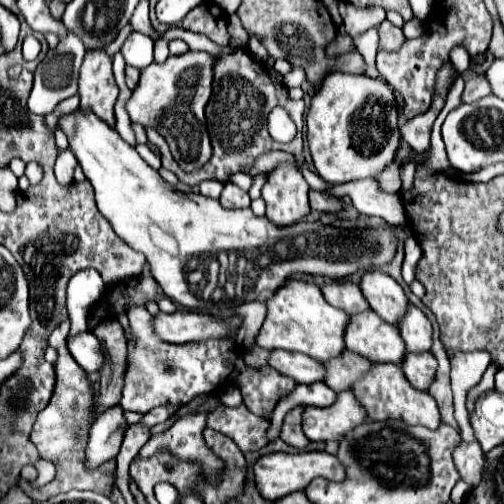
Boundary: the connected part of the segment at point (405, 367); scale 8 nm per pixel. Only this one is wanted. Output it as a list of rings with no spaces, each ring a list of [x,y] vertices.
[[[430,351],[424,353],[406,353],[402,361],[402,371],[408,377],[408,381],[420,389],[426,391],[434,379],[436,373],[436,359]]]

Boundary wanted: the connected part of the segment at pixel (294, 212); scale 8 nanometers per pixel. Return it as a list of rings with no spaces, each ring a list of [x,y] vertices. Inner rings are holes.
[[[280,163],[268,173],[262,187],[262,199],[266,201],[266,217],[278,225],[290,225],[310,213],[308,183],[302,177],[296,163]]]

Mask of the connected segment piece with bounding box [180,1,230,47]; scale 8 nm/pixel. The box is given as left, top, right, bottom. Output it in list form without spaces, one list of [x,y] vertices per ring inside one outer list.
[[[208,1],[206,5],[198,5],[194,11],[190,11],[180,23],[180,27],[194,31],[194,33],[202,33],[210,41],[218,43],[220,47],[230,45],[226,13],[222,9],[218,11],[216,3],[212,1]]]

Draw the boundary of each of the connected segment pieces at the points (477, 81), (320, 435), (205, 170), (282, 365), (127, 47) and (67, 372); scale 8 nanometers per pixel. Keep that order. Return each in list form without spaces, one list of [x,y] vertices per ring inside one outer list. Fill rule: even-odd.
[[[469,69],[464,73],[465,89],[462,94],[463,103],[473,103],[491,93],[490,85],[485,75],[472,73]]]
[[[340,391],[336,395],[336,401],[330,407],[312,407],[312,405],[304,405],[304,413],[302,413],[302,429],[304,435],[310,437],[310,441],[338,441],[342,435],[346,435],[346,431],[354,429],[358,423],[364,423],[366,419],[366,411],[364,407],[354,399],[352,391]]]
[[[238,49],[238,51],[232,51],[232,53],[216,55],[214,85],[212,85],[212,97],[206,105],[206,115],[208,115],[208,133],[210,133],[210,139],[212,139],[214,155],[204,167],[200,167],[192,173],[184,173],[173,158],[166,140],[158,131],[146,129],[150,143],[156,143],[156,147],[160,149],[162,166],[172,171],[182,183],[196,185],[204,179],[216,179],[216,181],[226,183],[226,179],[232,173],[252,167],[256,157],[262,155],[262,153],[268,153],[272,149],[282,149],[282,151],[298,155],[302,151],[304,101],[292,101],[284,87],[276,87],[276,91],[274,91],[274,85],[266,79],[262,65],[260,63],[254,65],[254,59],[250,57],[248,51]],[[276,105],[282,105],[290,113],[294,123],[298,125],[298,135],[294,137],[294,141],[290,141],[286,145],[276,143],[274,139],[270,139],[268,129],[266,129],[266,117],[268,117],[270,109],[276,107]]]
[[[276,349],[268,357],[268,365],[286,377],[292,377],[296,383],[308,385],[314,381],[322,381],[322,363],[310,359],[304,353]]]
[[[134,31],[122,45],[122,55],[126,63],[138,69],[148,67],[154,61],[152,51],[154,51],[154,41],[148,35],[142,35],[138,31]]]
[[[64,321],[48,337],[48,345],[58,351],[58,359],[54,363],[56,385],[54,385],[54,393],[50,397],[50,403],[38,415],[36,425],[32,429],[32,435],[30,435],[32,443],[38,447],[40,457],[58,463],[58,471],[56,471],[56,477],[54,477],[52,483],[48,483],[48,485],[38,489],[35,489],[23,478],[19,480],[19,486],[34,501],[42,501],[42,499],[48,499],[50,495],[66,493],[70,489],[90,489],[90,491],[98,491],[98,493],[108,495],[110,487],[114,483],[114,479],[110,475],[116,469],[116,461],[114,459],[110,459],[110,463],[106,463],[106,467],[102,467],[102,471],[94,471],[94,475],[90,475],[86,471],[86,467],[82,467],[82,451],[86,447],[86,435],[88,435],[86,433],[86,419],[90,417],[94,389],[92,389],[92,383],[86,379],[86,371],[82,371],[82,367],[78,367],[78,363],[74,363],[70,351],[66,351],[66,335],[68,335],[68,331],[70,331],[70,323]],[[78,431],[80,431],[80,439],[76,441],[74,435]]]

